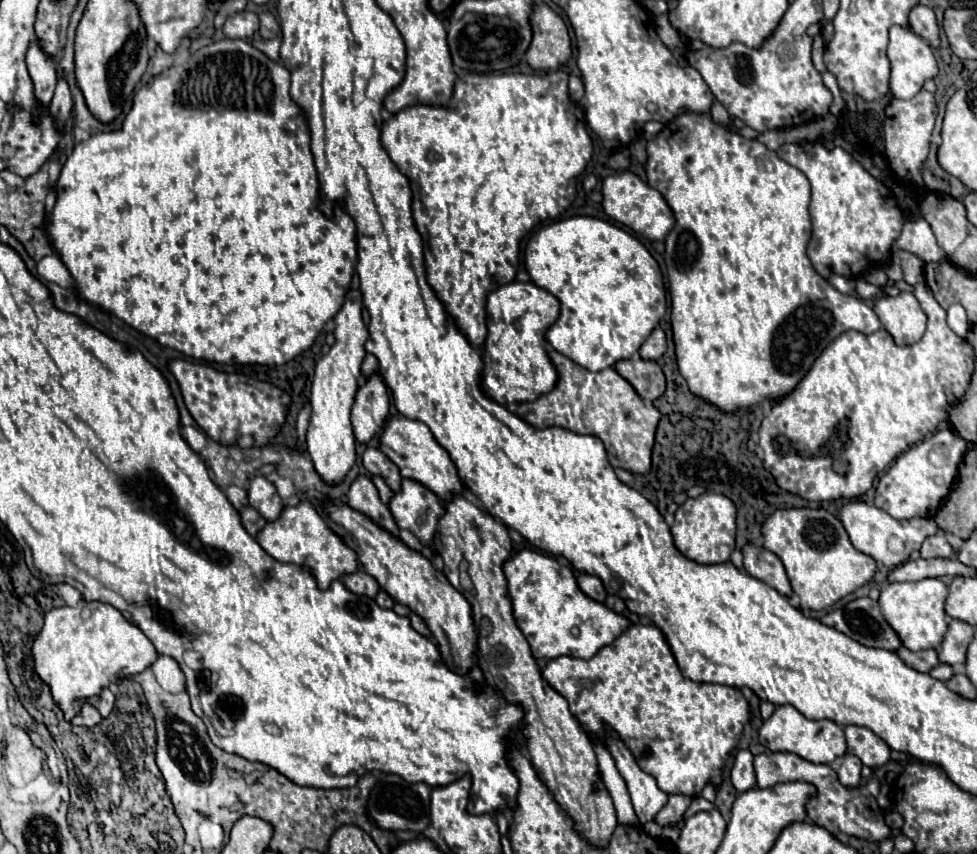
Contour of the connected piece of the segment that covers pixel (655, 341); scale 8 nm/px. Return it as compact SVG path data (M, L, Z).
M654 328L654 332L642 344L640 356L644 360L658 360L664 352L666 352L666 336L664 336L662 328Z

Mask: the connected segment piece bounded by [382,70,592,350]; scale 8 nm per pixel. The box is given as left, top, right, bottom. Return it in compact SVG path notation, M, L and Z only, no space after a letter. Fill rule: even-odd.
M558 70L558 72L546 72L546 74L464 74L456 86L454 86L454 96L448 104L448 108L432 108L432 106L410 106L404 108L402 112L394 114L382 128L382 146L392 154L392 162L398 166L398 170L408 178L410 188L412 188L412 216L414 224L424 240L424 266L426 266L426 280L430 288L436 292L440 302L444 304L446 312L452 316L456 328L468 338L472 346L478 350L484 350L484 340L486 340L486 298L492 290L496 290L502 284L508 284L516 278L516 270L520 266L520 242L522 238L540 222L554 220L558 214L562 214L572 200L576 198L576 180L584 172L590 156L592 156L592 140L586 130L586 118L584 110L568 100L568 74Z

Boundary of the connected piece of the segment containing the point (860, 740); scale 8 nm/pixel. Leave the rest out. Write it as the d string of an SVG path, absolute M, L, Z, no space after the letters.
M846 726L846 742L848 742L848 752L858 756L866 766L882 766L890 760L890 746L878 738L872 730L862 728L862 726Z

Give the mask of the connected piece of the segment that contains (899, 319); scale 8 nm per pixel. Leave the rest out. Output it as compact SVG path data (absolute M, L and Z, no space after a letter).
M912 292L876 298L874 312L898 346L918 342L926 330L926 314Z

